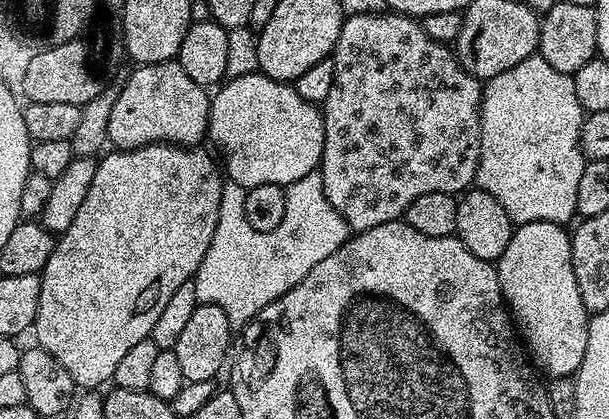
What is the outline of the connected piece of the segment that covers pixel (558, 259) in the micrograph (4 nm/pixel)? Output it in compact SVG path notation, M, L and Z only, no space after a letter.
M553 222L518 225L511 233L509 246L505 246L505 254L497 261L497 271L499 289L534 367L540 373L548 372L551 378L574 377L585 358L589 313L573 275L568 229Z

